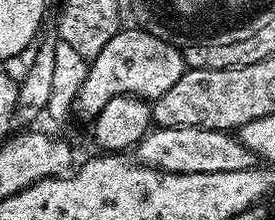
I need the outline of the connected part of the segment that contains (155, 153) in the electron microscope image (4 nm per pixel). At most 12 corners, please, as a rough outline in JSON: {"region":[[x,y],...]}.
{"region":[[153,128],[135,160],[167,173],[257,168],[223,129]]}

